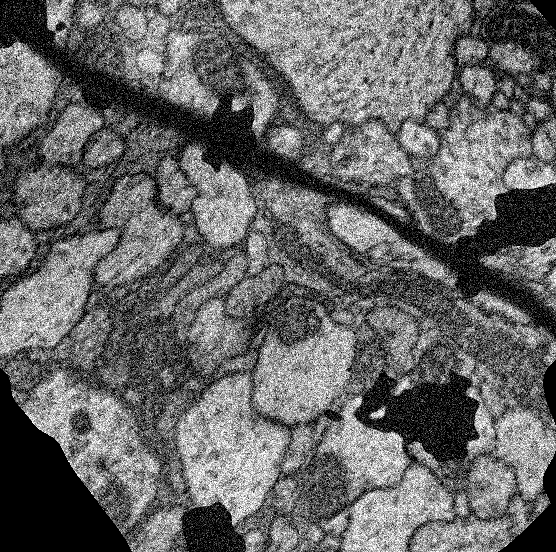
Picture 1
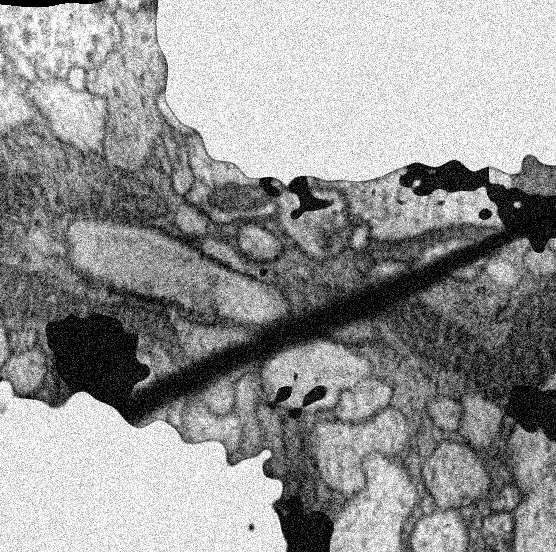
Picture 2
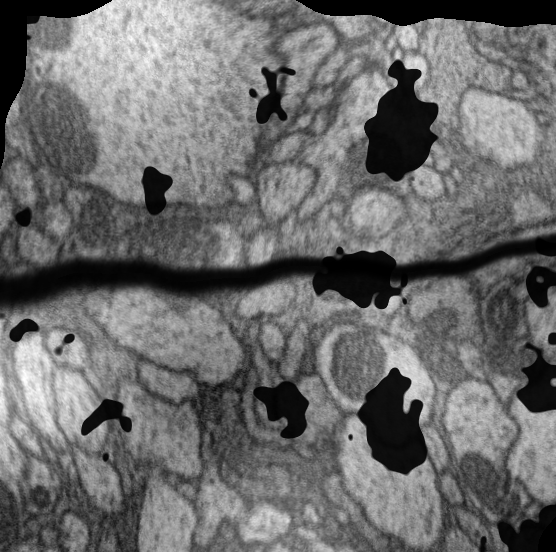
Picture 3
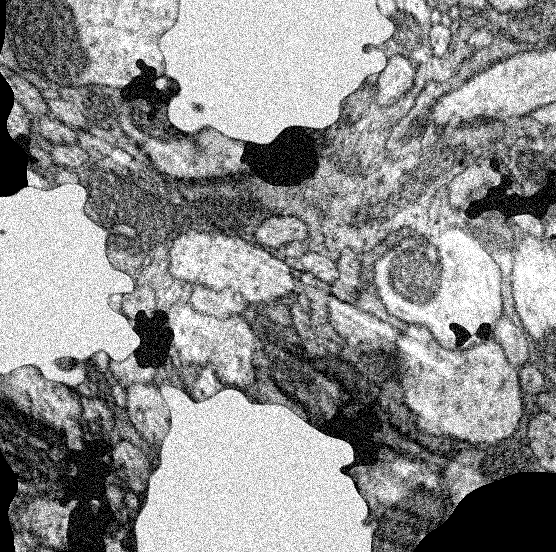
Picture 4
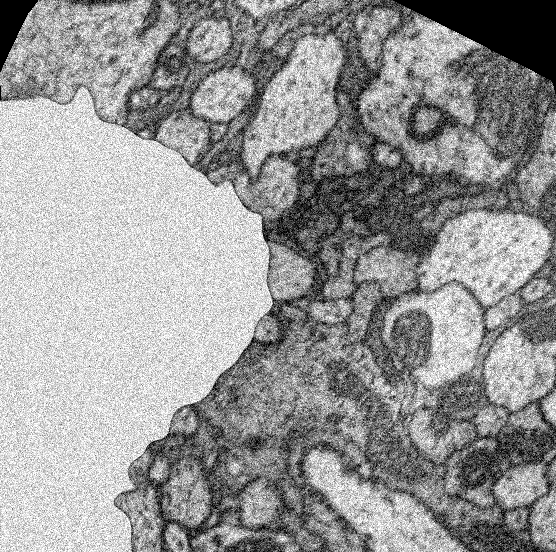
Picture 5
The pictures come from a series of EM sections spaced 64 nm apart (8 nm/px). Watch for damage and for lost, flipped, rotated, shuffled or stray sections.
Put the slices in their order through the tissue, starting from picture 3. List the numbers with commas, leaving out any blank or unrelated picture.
3, 4, 5, 1, 2

